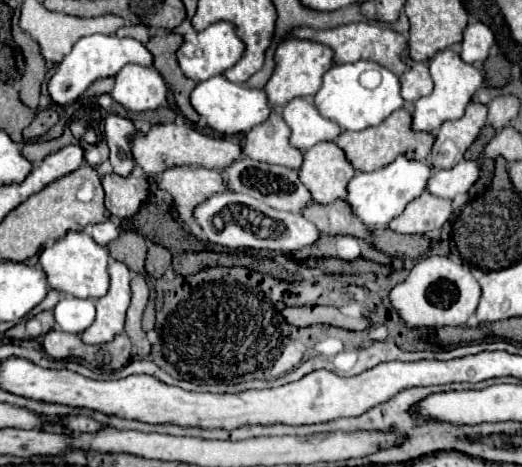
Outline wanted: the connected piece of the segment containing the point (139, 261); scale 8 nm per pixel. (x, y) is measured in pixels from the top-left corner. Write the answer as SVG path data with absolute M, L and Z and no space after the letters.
M123 231L113 243L109 243L109 253L117 259L127 263L127 267L135 275L145 275L145 253L147 245L143 235L137 231Z

